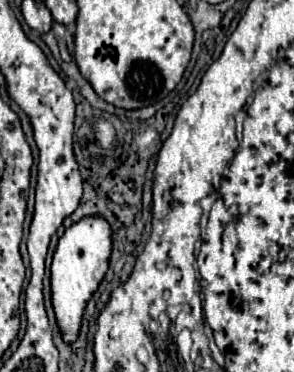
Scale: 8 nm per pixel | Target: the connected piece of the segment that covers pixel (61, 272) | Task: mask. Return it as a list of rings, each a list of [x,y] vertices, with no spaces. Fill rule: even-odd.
[[[92,216],[82,218],[78,224],[72,224],[58,240],[50,268],[50,284],[52,284],[54,312],[66,342],[74,342],[78,336],[84,306],[108,270],[110,250],[112,250],[110,226],[106,224],[106,220]]]

